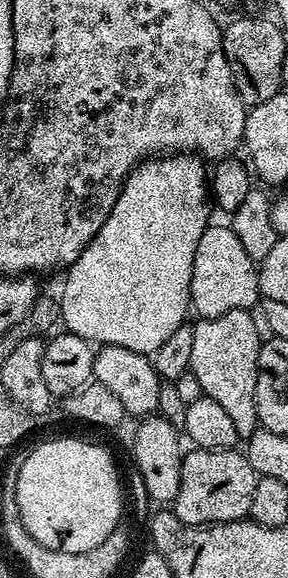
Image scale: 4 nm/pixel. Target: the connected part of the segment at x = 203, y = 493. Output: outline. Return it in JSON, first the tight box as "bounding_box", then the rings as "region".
{"bounding_box":[172,450,258,526],"region":[[[199,450],[183,453],[180,488],[172,503],[172,513],[189,526],[208,526],[220,522],[241,522],[252,508],[252,488],[258,478],[245,453],[232,450]]]}

